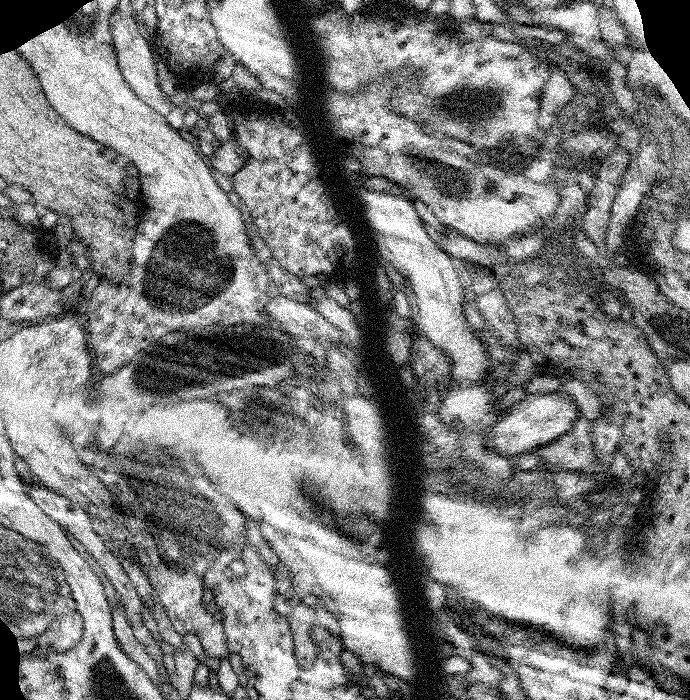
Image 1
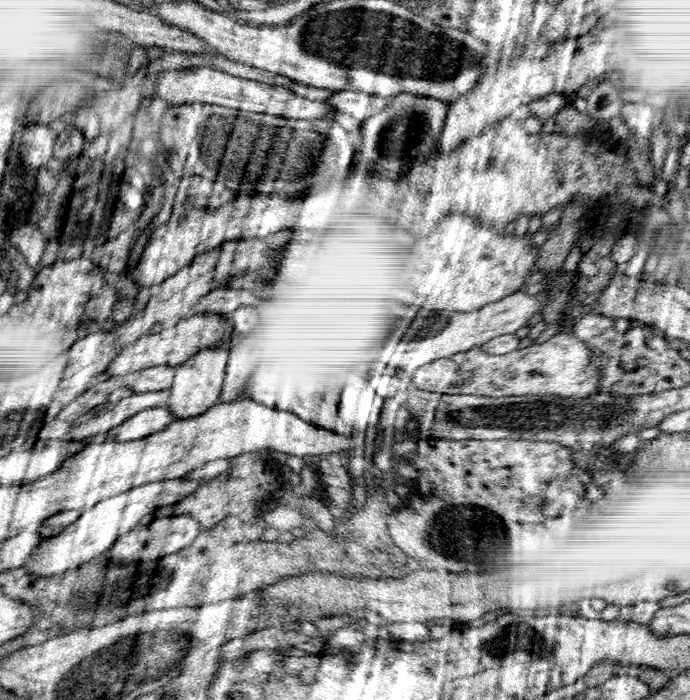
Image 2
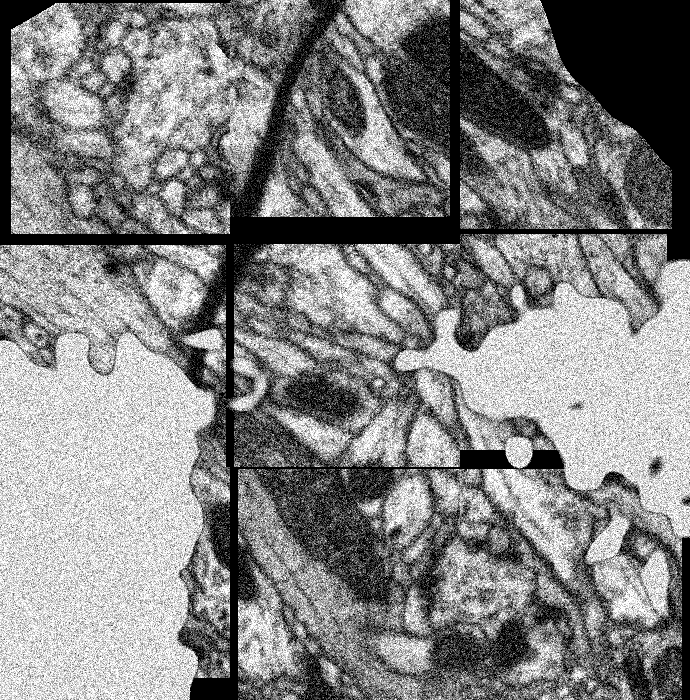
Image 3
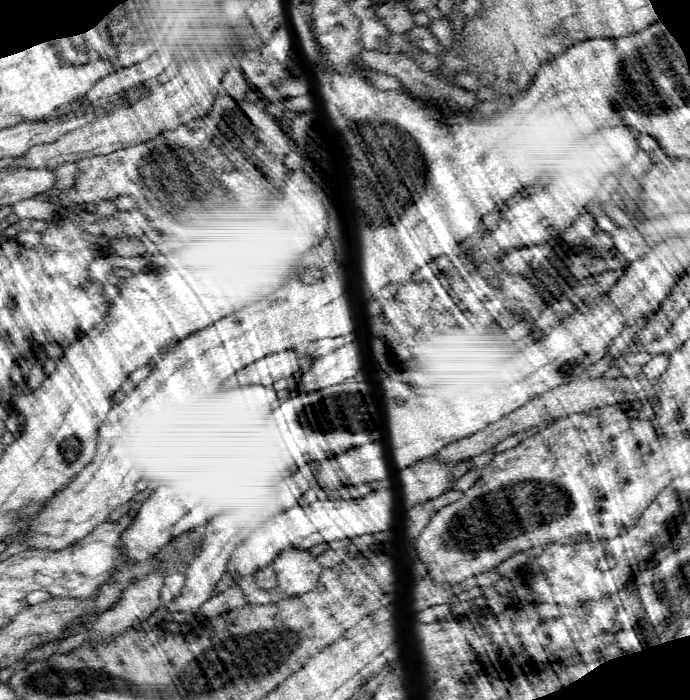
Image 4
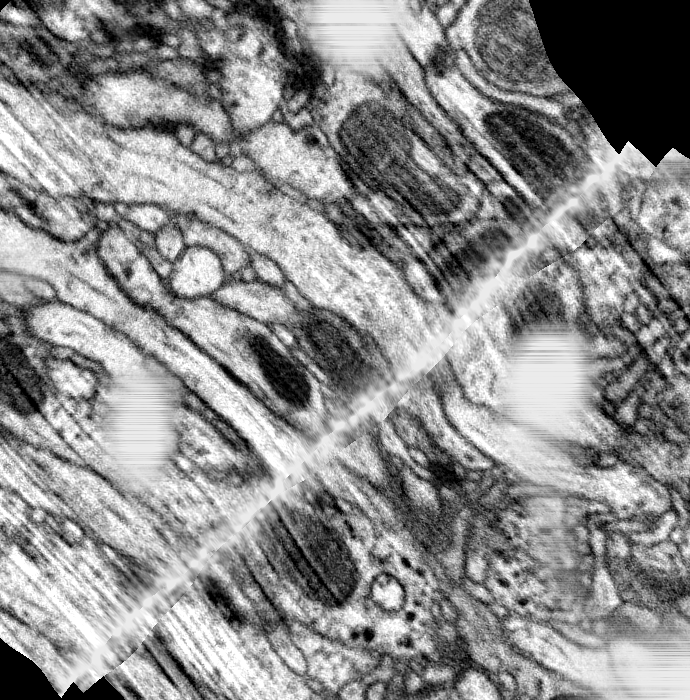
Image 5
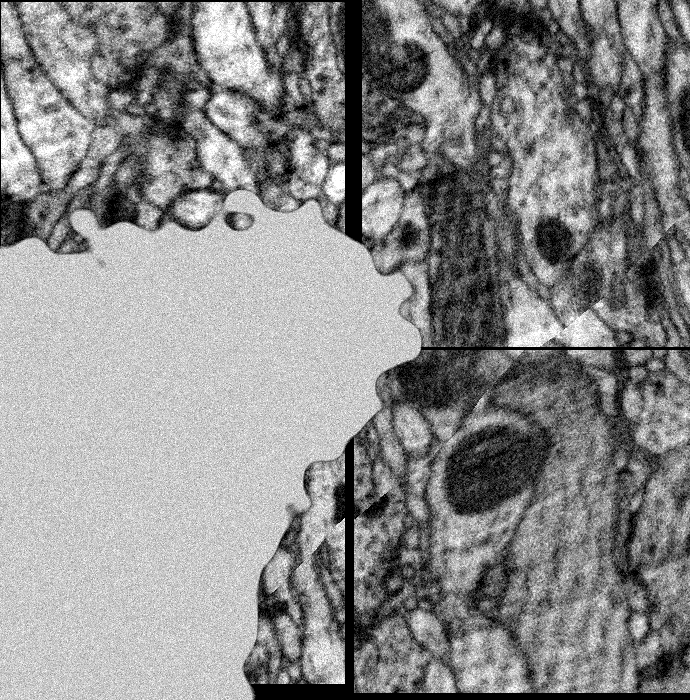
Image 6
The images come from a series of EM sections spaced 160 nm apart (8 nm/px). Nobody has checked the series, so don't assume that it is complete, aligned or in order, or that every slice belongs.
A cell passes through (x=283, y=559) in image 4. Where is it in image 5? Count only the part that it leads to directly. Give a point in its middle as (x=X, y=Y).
(x=76, y=382)

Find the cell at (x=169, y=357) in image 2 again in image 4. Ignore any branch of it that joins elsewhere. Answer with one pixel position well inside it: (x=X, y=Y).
(x=270, y=368)

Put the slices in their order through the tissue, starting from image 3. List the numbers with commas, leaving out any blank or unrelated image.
3, 6, 1, 4, 5, 2

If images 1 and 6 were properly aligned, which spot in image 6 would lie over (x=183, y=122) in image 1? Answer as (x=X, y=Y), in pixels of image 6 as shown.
(x=419, y=605)

